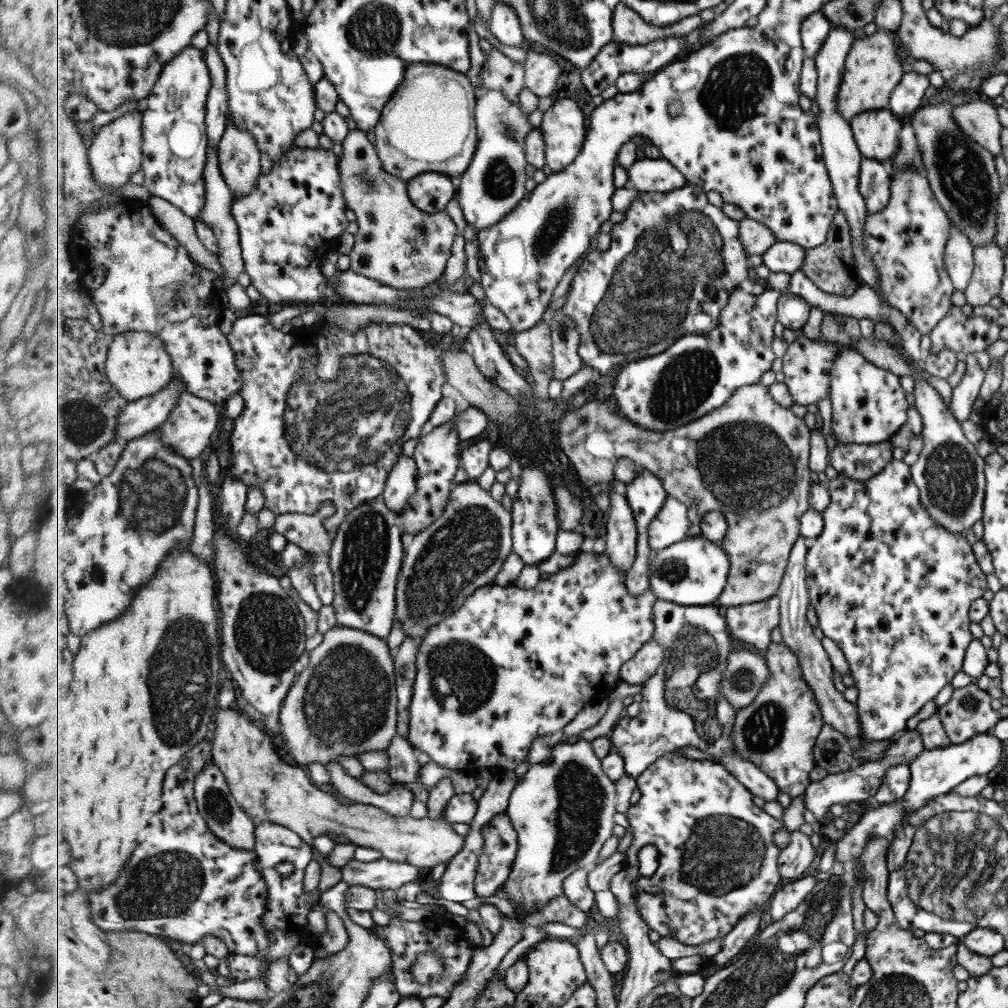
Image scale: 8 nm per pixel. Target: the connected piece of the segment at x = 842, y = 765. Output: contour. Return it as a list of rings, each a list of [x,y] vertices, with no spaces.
[[[824,724],[815,740],[815,766],[819,766],[828,774],[837,774],[850,769],[852,749],[846,736],[833,730],[830,724]]]

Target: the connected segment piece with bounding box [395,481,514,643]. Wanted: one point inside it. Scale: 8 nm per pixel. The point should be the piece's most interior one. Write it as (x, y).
(465, 550)

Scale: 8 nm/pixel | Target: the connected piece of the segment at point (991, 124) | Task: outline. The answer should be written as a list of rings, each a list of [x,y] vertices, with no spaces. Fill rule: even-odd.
[[[975,98],[967,104],[953,107],[952,119],[965,135],[993,156],[1000,154],[1001,125],[997,121],[996,107]]]

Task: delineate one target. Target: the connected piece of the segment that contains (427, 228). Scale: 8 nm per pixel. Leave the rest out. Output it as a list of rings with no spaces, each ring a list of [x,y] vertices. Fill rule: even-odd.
[[[353,129],[343,144],[344,149],[339,160],[342,187],[348,208],[355,212],[359,224],[359,230],[354,234],[354,246],[348,254],[351,259],[350,269],[363,276],[374,278],[385,286],[397,289],[424,289],[428,284],[437,282],[447,268],[451,248],[459,232],[453,218],[445,210],[429,213],[415,206],[410,197],[409,182],[395,177],[393,173],[387,173],[377,145],[371,144],[365,131]]]

